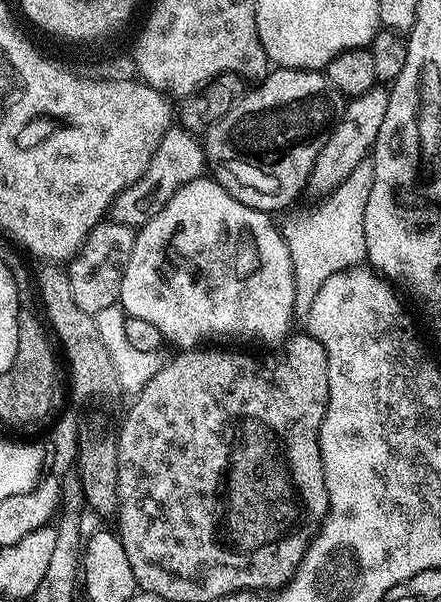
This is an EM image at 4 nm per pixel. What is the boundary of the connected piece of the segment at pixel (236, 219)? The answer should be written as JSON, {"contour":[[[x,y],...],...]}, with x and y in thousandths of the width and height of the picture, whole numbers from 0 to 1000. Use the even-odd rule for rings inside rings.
{"contour":[[[460,291],[417,304],[417,311],[401,314],[390,324],[390,331],[381,331],[381,337],[372,337],[372,344],[363,344],[363,350],[354,350],[354,357],[345,357],[345,364],[336,364],[336,370],[320,374],[304,389],[299,424],[290,430],[286,449],[277,458],[272,507],[283,515],[286,525],[327,530],[327,537],[345,537],[345,543],[354,543],[354,550],[363,550],[363,556],[383,571],[388,566],[390,571],[404,573],[395,576],[413,583],[456,575],[460,570],[501,568],[494,566],[501,560],[578,560],[580,565],[612,573],[610,576],[628,575],[646,566],[660,551],[658,533],[662,535],[667,527],[667,452],[662,450],[658,409],[651,395],[642,389],[637,394],[628,377],[612,367],[619,367],[615,355],[594,354],[585,347],[574,347],[526,331],[526,324],[517,324],[517,317],[508,317],[508,311],[499,311],[499,304],[474,291]],[[565,414],[585,414],[578,417],[576,427],[571,422],[558,420]]]}

